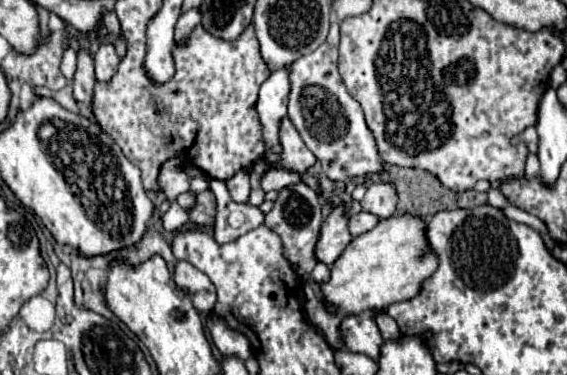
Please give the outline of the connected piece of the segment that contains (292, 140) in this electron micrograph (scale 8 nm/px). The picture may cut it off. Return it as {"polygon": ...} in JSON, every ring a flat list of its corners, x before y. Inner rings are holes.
{"polygon":[[288,117,280,119,280,147,282,147,280,161,278,165,274,165,274,169,282,171,294,169,298,173,304,173,316,163,314,153,304,145,300,133,296,131,296,127]]}

